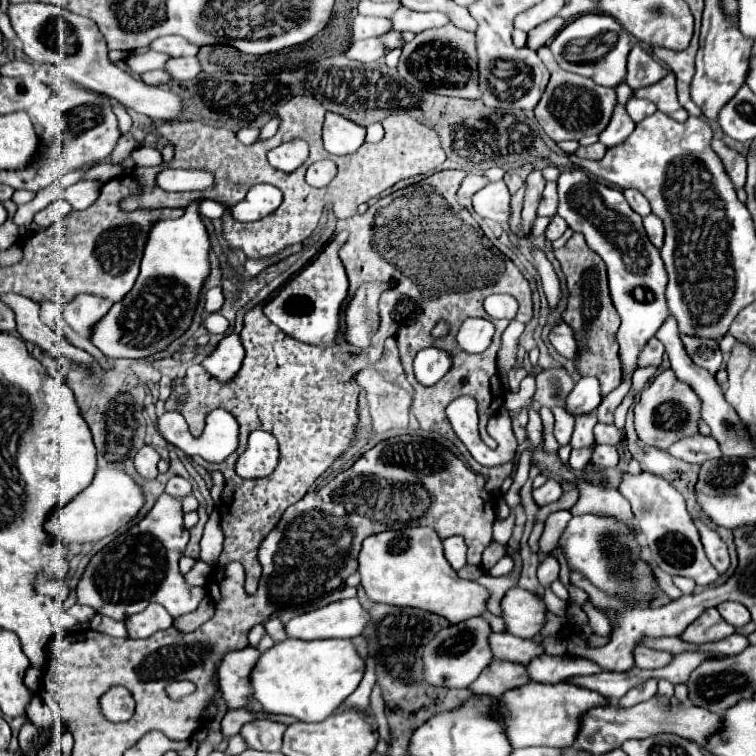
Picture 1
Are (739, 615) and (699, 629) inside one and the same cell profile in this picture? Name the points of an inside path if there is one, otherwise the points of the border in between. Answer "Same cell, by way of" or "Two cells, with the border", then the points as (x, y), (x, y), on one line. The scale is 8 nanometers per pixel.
Two cells, with the border (716, 607), (720, 616), (728, 624), (732, 624), (732, 626), (738, 629)

